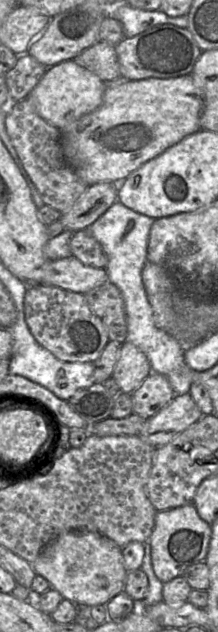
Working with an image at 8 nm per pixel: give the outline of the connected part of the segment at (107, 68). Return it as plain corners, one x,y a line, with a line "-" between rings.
108,42
95,43
73,60
96,74
106,84
122,80
115,45

